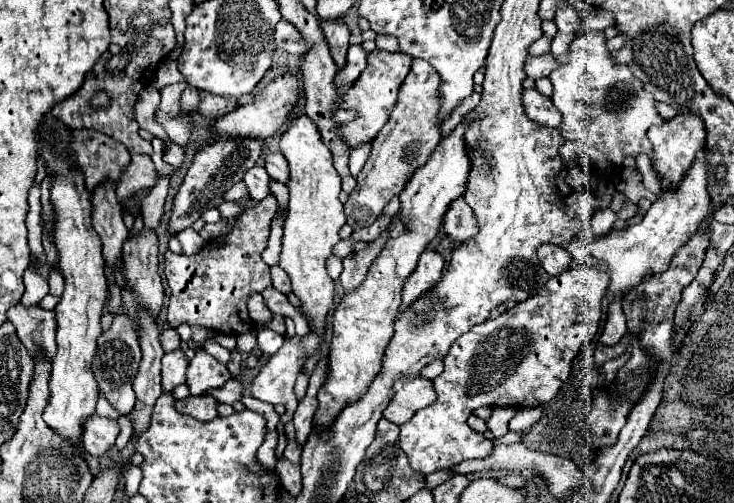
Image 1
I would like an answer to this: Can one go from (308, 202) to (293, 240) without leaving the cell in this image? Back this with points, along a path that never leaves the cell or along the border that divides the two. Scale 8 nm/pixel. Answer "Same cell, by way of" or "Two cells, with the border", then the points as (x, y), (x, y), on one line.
Same cell, by way of (306, 222)

